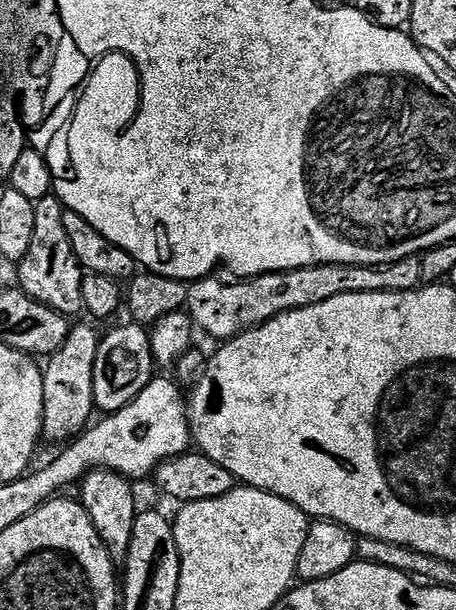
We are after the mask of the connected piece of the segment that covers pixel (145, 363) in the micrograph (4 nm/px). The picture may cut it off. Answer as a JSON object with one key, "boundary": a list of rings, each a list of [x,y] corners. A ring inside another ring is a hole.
{"boundary":[[[131,322],[125,328],[116,328],[108,337],[99,341],[97,358],[93,368],[93,398],[101,413],[109,414],[125,408],[139,396],[140,391],[154,379],[154,361],[149,333],[140,329],[139,323]]]}

